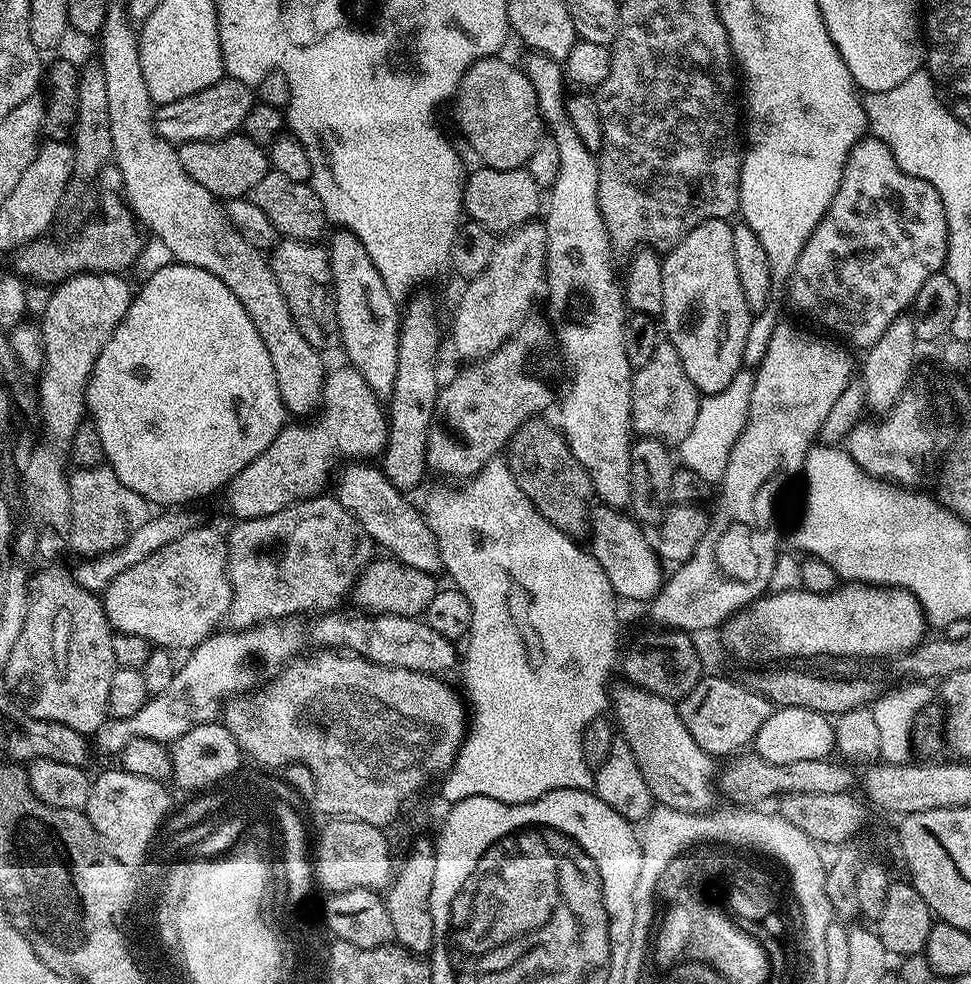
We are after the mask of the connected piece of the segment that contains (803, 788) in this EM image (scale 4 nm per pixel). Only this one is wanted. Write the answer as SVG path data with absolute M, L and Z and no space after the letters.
M740 754L729 759L723 765L718 776L718 788L721 793L729 796L736 806L756 806L759 800L779 798L789 792L809 792L810 794L838 794L849 791L853 786L852 772L844 764L839 764L836 758L822 760L807 760L806 762L790 762L775 764L766 762L766 758L755 754Z

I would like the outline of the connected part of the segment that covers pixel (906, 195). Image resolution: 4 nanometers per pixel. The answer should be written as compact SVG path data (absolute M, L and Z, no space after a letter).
M868 134L850 150L850 154L844 163L842 182L838 186L838 190L834 194L826 214L818 222L814 234L810 234L806 246L802 246L802 254L798 254L796 268L792 271L792 275L786 285L788 300L802 315L809 316L812 320L817 320L824 328L829 328L829 330L824 330L831 333L833 337L847 342L853 349L867 350L870 346L874 346L874 342L878 342L878 338L882 338L882 333L885 332L886 326L890 326L892 320L905 315L911 309L918 290L922 290L922 282L926 282L926 278L930 278L930 274L943 269L947 249L948 227L946 226L946 210L942 206L942 198L938 194L938 190L934 190L934 186L930 186L930 182L906 174L898 166L894 154L886 146L886 142L882 142L877 136Z

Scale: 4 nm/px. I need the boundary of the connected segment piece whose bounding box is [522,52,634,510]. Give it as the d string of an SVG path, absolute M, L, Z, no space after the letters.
M532 52L529 55L529 60L522 64L524 72L530 78L530 82L534 86L534 94L538 94L538 106L540 107L540 116L544 119L545 125L550 126L550 135L555 138L558 142L558 178L551 186L550 195L552 197L547 197L546 200L546 215L543 217L542 223L544 225L544 229L546 230L546 258L544 259L544 275L546 277L546 292L548 288L548 313L546 313L547 319L550 321L550 327L554 333L554 340L555 343L558 345L558 352L559 355L562 357L562 364L563 367L566 369L566 376L568 372L568 385L565 386L564 392L562 388L562 395L559 397L558 400L558 409L560 408L560 420L558 419L558 427L561 432L564 434L564 441L570 446L570 450L574 454L574 458L578 458L578 462L582 462L582 466L586 471L590 474L590 478L592 479L592 491L598 497L599 503L601 504L608 504L612 508L619 508L621 510L627 509L632 502L632 474L631 474L631 466L632 466L632 446L634 443L634 429L632 426L632 378L634 375L634 370L630 366L630 358L626 358L626 342L624 341L624 329L626 327L626 305L624 303L624 289L622 287L622 280L621 277L618 275L616 276L616 268L612 265L612 255L614 255L614 249L612 247L612 240L608 236L608 228L604 225L604 219L602 218L602 214L600 213L600 207L598 206L598 174L600 173L600 165L598 163L597 157L583 145L582 138L578 136L575 132L574 126L568 120L568 112L567 112L567 104L568 101L566 99L566 93L564 94L564 88L566 89L566 77L564 75L564 69L562 67L561 61L558 60L551 60L549 56L544 56L541 52Z

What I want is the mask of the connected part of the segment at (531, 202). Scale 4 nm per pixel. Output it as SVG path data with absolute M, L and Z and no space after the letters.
M483 166L477 169L477 172L473 176L471 173L462 184L464 189L462 208L471 223L486 226L486 230L497 234L507 234L515 228L535 221L541 215L542 189L536 185L534 178L530 178L527 170L524 168L494 170Z

